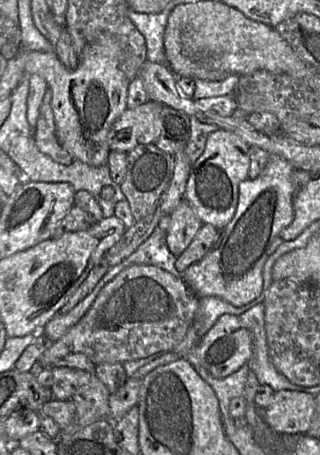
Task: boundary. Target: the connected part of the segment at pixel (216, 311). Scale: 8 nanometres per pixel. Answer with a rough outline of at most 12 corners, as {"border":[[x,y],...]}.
{"border":[[266,291],[236,307],[217,296],[201,298],[192,325],[201,339],[223,314],[239,316],[263,302]]}

